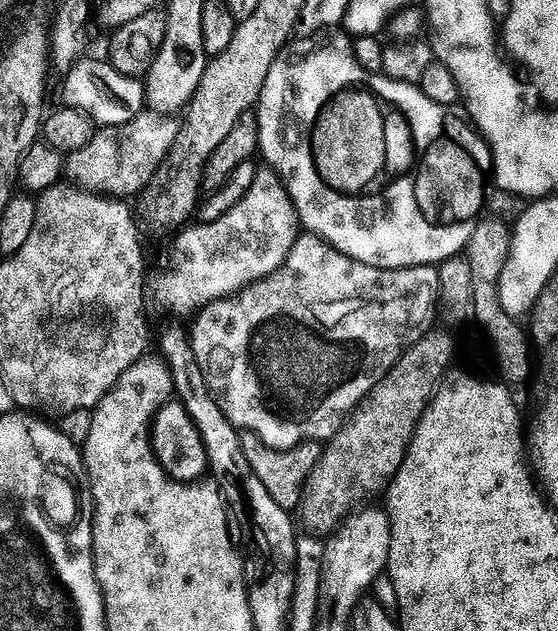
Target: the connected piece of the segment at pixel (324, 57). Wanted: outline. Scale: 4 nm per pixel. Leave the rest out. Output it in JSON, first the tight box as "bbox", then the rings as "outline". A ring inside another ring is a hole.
{"bbox":[256,46,480,271],"outline":[[[349,46],[326,47],[295,63],[275,63],[256,104],[261,158],[266,158],[271,167],[269,170],[290,194],[292,205],[298,211],[299,224],[309,234],[370,268],[399,271],[405,267],[441,265],[446,259],[461,256],[470,246],[470,238],[472,233],[476,233],[480,217],[472,217],[474,223],[471,227],[450,231],[428,227],[416,211],[416,192],[414,187],[408,187],[405,173],[396,179],[396,186],[402,191],[402,207],[389,206],[385,201],[370,203],[370,191],[342,189],[328,179],[322,179],[320,173],[314,173],[312,158],[317,150],[318,135],[324,129],[316,115],[320,113],[324,121],[331,122],[334,117],[324,111],[332,101],[332,95],[350,83],[364,83],[367,79],[368,73],[356,61]]]}

